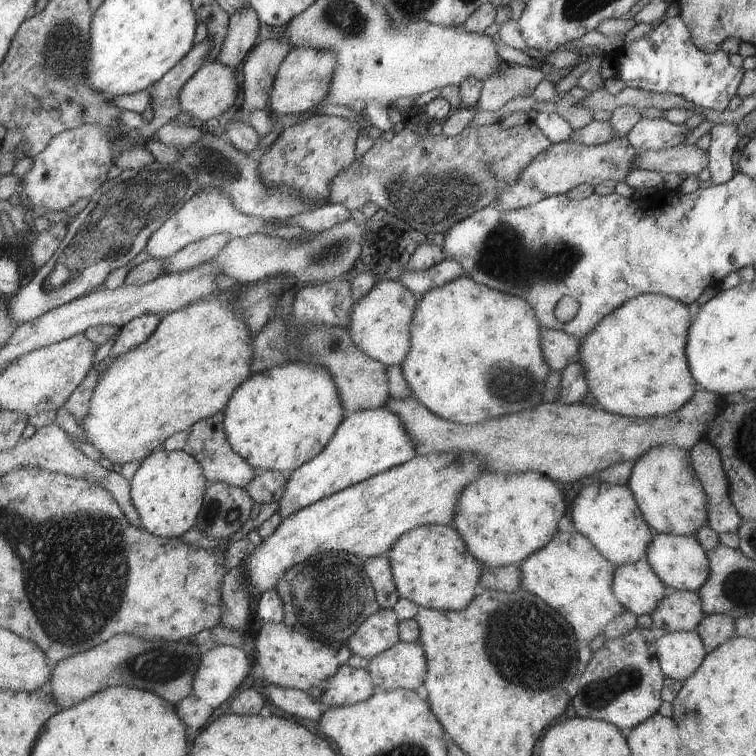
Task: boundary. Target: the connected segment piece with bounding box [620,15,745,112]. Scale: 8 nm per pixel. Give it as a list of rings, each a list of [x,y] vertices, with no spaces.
[[[680,15],[667,17],[650,34],[636,42],[624,44],[622,50],[620,73],[628,87],[678,95],[701,109],[718,112],[728,109],[729,102],[743,81],[745,69],[734,67],[727,52],[720,49],[707,53],[694,44],[692,33]]]

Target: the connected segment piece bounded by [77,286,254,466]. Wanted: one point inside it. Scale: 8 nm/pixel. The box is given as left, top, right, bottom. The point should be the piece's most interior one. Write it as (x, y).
(186, 371)

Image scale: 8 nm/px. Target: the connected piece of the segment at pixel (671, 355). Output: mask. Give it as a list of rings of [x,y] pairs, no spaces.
[[[644,293],[609,312],[581,339],[579,362],[597,406],[623,417],[666,416],[698,390],[685,355],[691,324],[688,306],[658,293]]]

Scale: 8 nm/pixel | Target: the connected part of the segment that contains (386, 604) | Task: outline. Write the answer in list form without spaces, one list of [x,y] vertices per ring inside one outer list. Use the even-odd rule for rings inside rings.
[[[385,555],[364,560],[364,568],[375,588],[375,597],[382,609],[392,609],[399,594],[391,575],[391,564]]]

